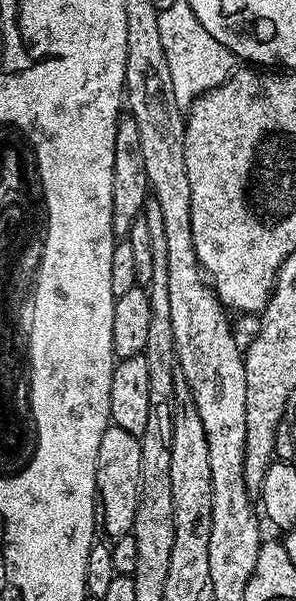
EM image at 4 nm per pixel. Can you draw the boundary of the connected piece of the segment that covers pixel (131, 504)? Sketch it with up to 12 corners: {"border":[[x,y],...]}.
{"border":[[110,425],[94,465],[98,531],[132,534],[140,440]]}

